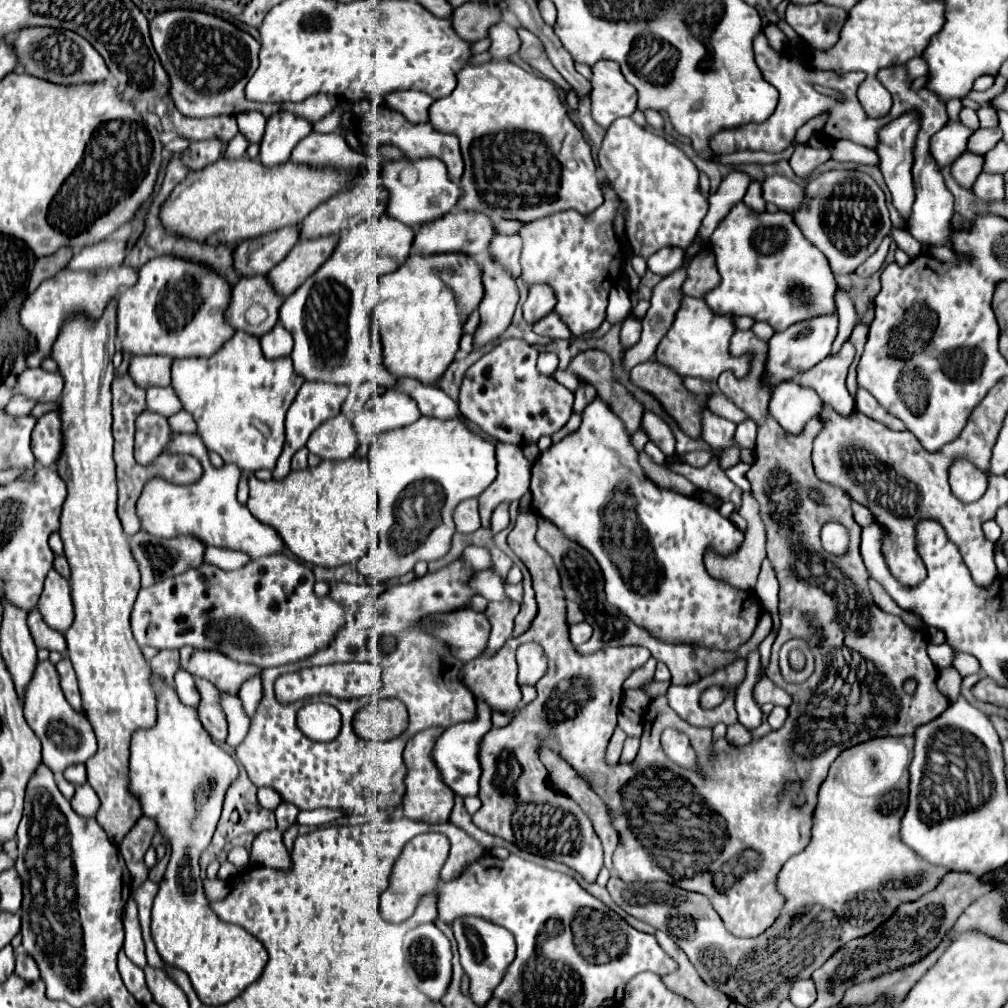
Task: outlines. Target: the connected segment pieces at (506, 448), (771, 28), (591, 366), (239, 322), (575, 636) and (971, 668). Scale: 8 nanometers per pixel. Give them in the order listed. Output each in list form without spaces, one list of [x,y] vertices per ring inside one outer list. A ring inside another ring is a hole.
[[[498,443],[496,445],[498,459],[498,477],[492,485],[478,497],[482,527],[490,527],[492,511],[502,501],[516,501],[530,491],[530,467],[532,463],[522,455],[522,449],[516,445]]]
[[[770,23],[766,29],[764,29],[764,33],[768,35],[768,41],[770,41],[770,45],[776,49],[776,51],[780,51],[784,45],[786,45],[786,35],[774,25],[774,23]]]
[[[600,349],[582,351],[574,357],[568,369],[574,375],[580,375],[580,379],[588,381],[598,391],[598,397],[604,399],[624,419],[628,433],[636,433],[640,429],[644,405],[628,395],[628,389],[618,383],[608,353]]]
[[[254,275],[254,277],[242,277],[232,291],[232,305],[228,309],[228,321],[240,331],[246,331],[254,337],[262,337],[264,333],[272,331],[274,325],[278,323],[278,311],[280,303],[284,303],[284,297],[274,291],[270,285],[268,275]],[[260,303],[266,307],[268,317],[260,325],[250,325],[246,321],[246,311]]]
[[[578,623],[570,625],[570,639],[574,645],[582,645],[592,637],[592,627],[588,623]]]
[[[954,653],[952,665],[958,669],[958,673],[960,673],[962,677],[980,671],[980,665],[976,663],[976,659],[972,659],[972,655],[964,655],[964,653]]]

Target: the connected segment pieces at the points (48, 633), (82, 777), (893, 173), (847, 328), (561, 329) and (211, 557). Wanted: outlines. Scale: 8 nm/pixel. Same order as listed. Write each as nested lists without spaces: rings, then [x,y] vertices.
[[[32,609],[28,613],[28,629],[34,637],[34,643],[36,647],[46,647],[50,651],[63,652],[66,649],[66,641],[64,641],[64,635],[56,633],[54,629],[50,629],[44,621],[42,621],[42,615],[38,609]]]
[[[82,763],[72,765],[64,771],[64,777],[74,785],[82,785],[82,783],[86,783],[86,767]]]
[[[906,113],[898,119],[894,119],[892,123],[888,123],[882,131],[880,131],[880,139],[878,139],[878,157],[880,157],[880,171],[886,179],[886,185],[892,193],[892,203],[894,207],[900,211],[900,215],[908,221],[910,213],[912,213],[912,203],[914,203],[914,187],[912,187],[912,147],[916,141],[916,133],[920,129],[920,119],[914,113]]]
[[[838,289],[836,291],[836,313],[840,317],[840,331],[838,331],[838,337],[836,337],[834,345],[832,345],[831,354],[840,351],[840,347],[850,339],[854,325],[858,323],[856,307],[854,307],[850,295],[844,289]]]
[[[552,311],[546,317],[542,317],[540,321],[536,321],[532,325],[532,331],[536,335],[548,337],[548,339],[572,339],[574,337],[570,333],[570,329],[566,327],[566,323],[560,319],[560,315],[556,315],[556,311]]]
[[[208,547],[206,549],[206,563],[212,563],[220,569],[232,571],[232,569],[240,569],[244,567],[250,557],[244,555],[244,551],[232,551],[232,549],[222,549],[222,547]]]

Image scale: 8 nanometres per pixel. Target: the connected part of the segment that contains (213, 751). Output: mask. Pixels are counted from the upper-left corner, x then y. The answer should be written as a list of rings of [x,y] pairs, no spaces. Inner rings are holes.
[[[156,677],[154,685],[158,691],[158,721],[152,729],[136,731],[130,745],[130,791],[140,797],[144,815],[156,819],[158,831],[168,837],[172,847],[172,857],[152,907],[152,937],[162,961],[168,967],[188,973],[202,1003],[224,1005],[238,997],[250,983],[254,983],[262,975],[268,961],[268,953],[256,937],[252,937],[238,925],[222,923],[214,915],[214,911],[210,909],[210,901],[204,893],[204,883],[198,875],[198,857],[212,839],[212,833],[220,819],[224,793],[238,777],[238,767],[230,755],[226,755],[220,747],[212,743],[208,731],[198,719],[198,713],[192,707],[182,705],[174,689],[162,685]]]

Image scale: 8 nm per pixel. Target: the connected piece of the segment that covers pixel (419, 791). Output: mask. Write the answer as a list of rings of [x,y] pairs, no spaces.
[[[440,727],[424,729],[406,741],[404,761],[408,767],[408,775],[406,775],[406,795],[402,801],[402,809],[404,809],[402,815],[408,819],[440,823],[440,821],[448,821],[448,815],[452,811],[454,791],[448,789],[446,783],[442,783],[440,771],[438,771],[436,763],[432,763],[432,747],[434,747],[440,731],[442,731]]]

